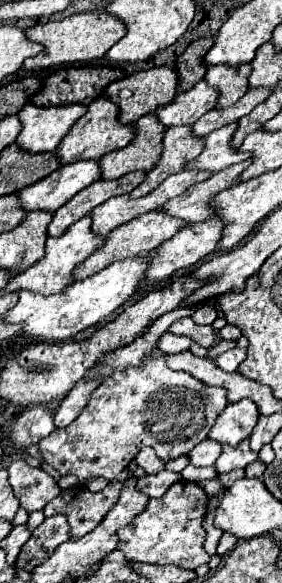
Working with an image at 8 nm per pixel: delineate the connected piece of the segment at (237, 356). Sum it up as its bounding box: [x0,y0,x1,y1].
[214,346,246,372]

